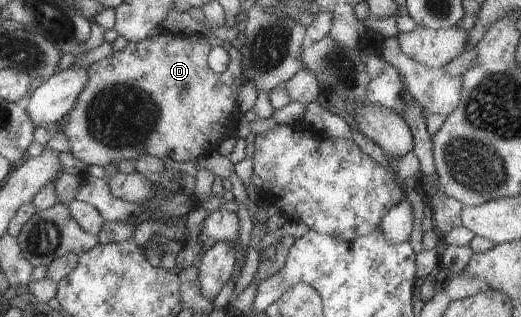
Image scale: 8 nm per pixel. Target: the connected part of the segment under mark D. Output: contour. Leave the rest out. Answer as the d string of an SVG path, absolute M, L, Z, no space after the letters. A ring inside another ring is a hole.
M170 32L157 33L156 35L149 36L140 42L129 42L128 45L121 51L114 52L110 56L106 56L102 60L89 65L85 70L87 72L87 83L84 85L83 91L78 95L74 106L68 113L68 124L66 128L59 129L58 132L64 131L68 140L70 141L70 149L68 152L72 153L77 159L80 159L84 164L98 164L100 166L108 166L108 164L118 164L122 160L136 160L142 155L152 155L155 157L172 159L179 163L196 161L198 156L211 153L217 150L218 142L223 138L235 137L237 131L237 123L240 119L239 107L236 101L236 96L243 84L246 82L241 64L241 52L236 49L230 41L214 37L204 37L202 35L194 36L178 36L176 42L176 34ZM214 46L222 46L228 50L230 54L230 64L228 70L223 73L212 72L208 68L207 56Z

